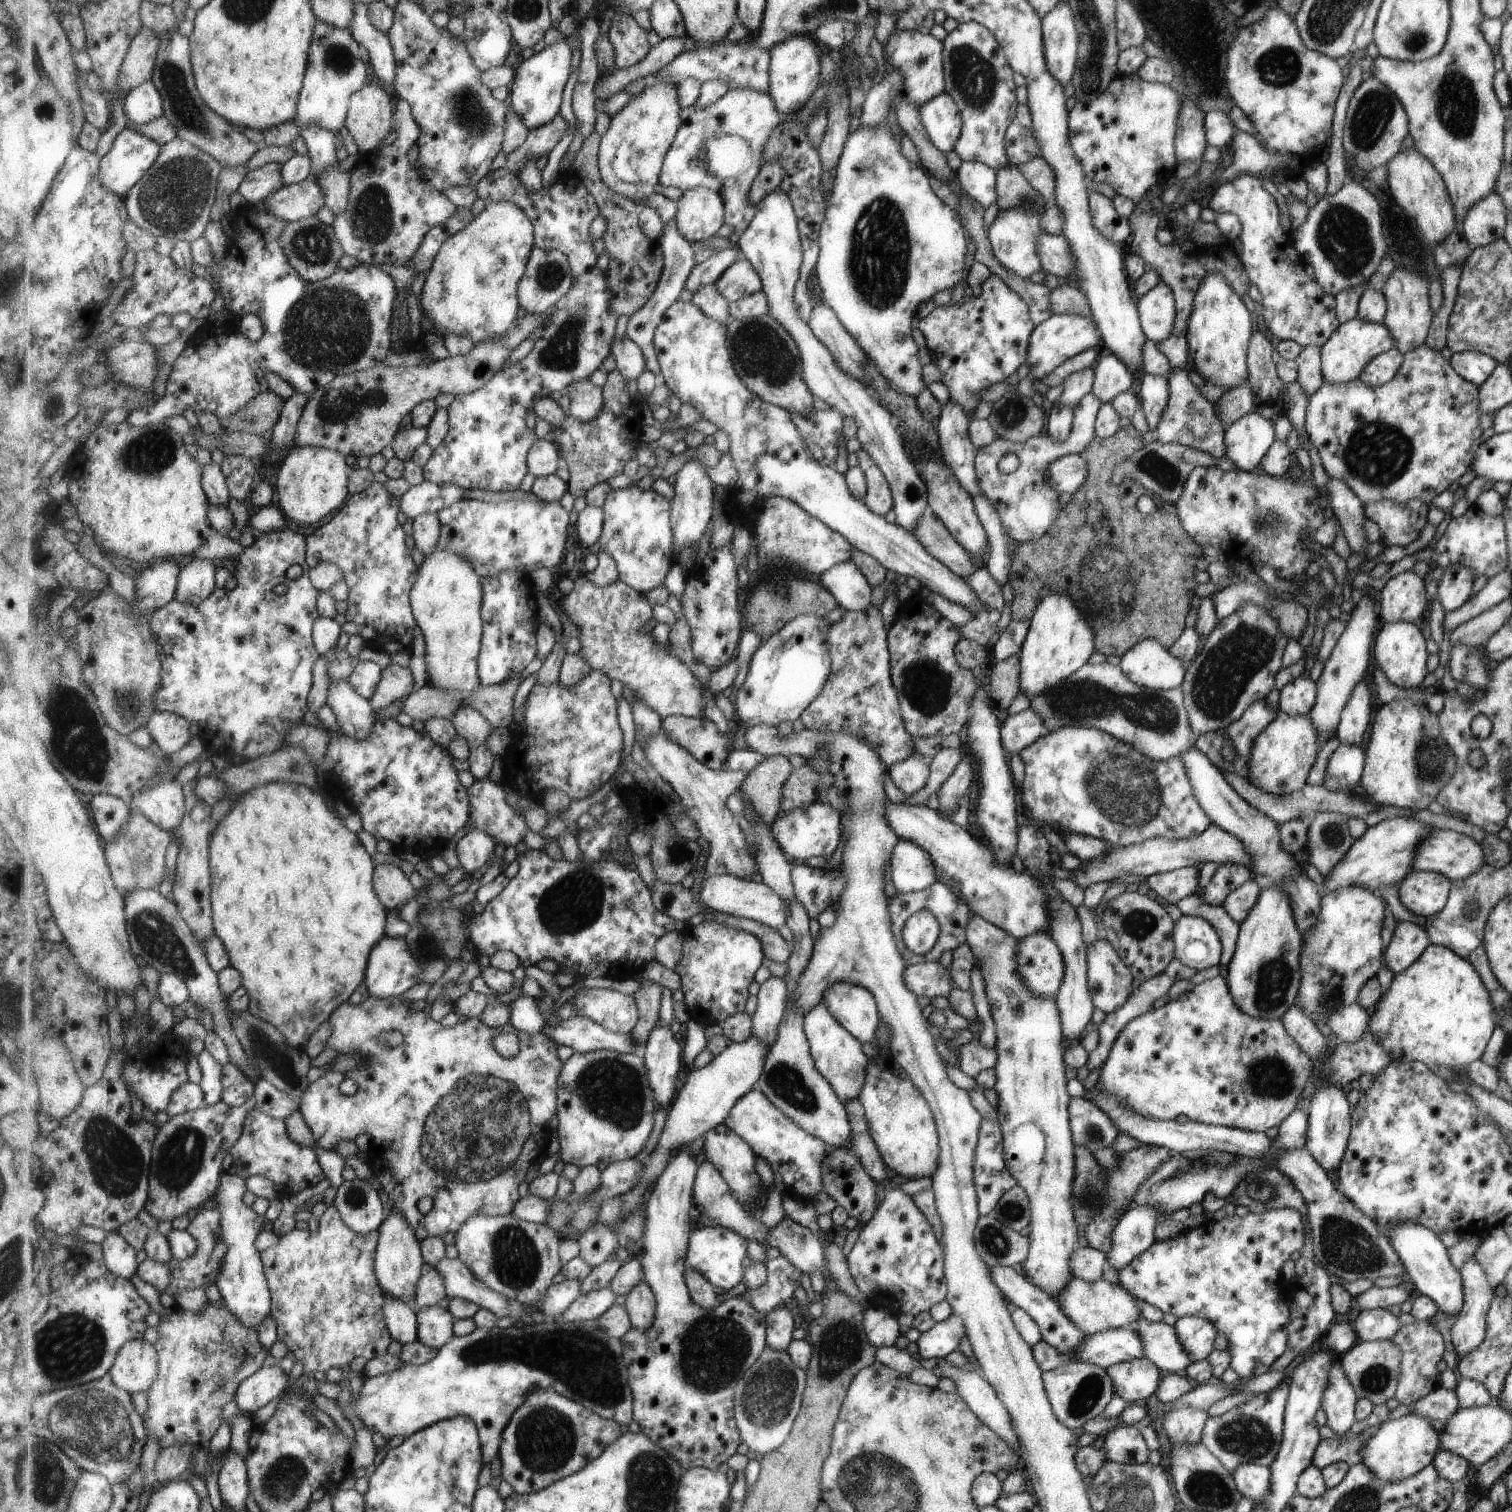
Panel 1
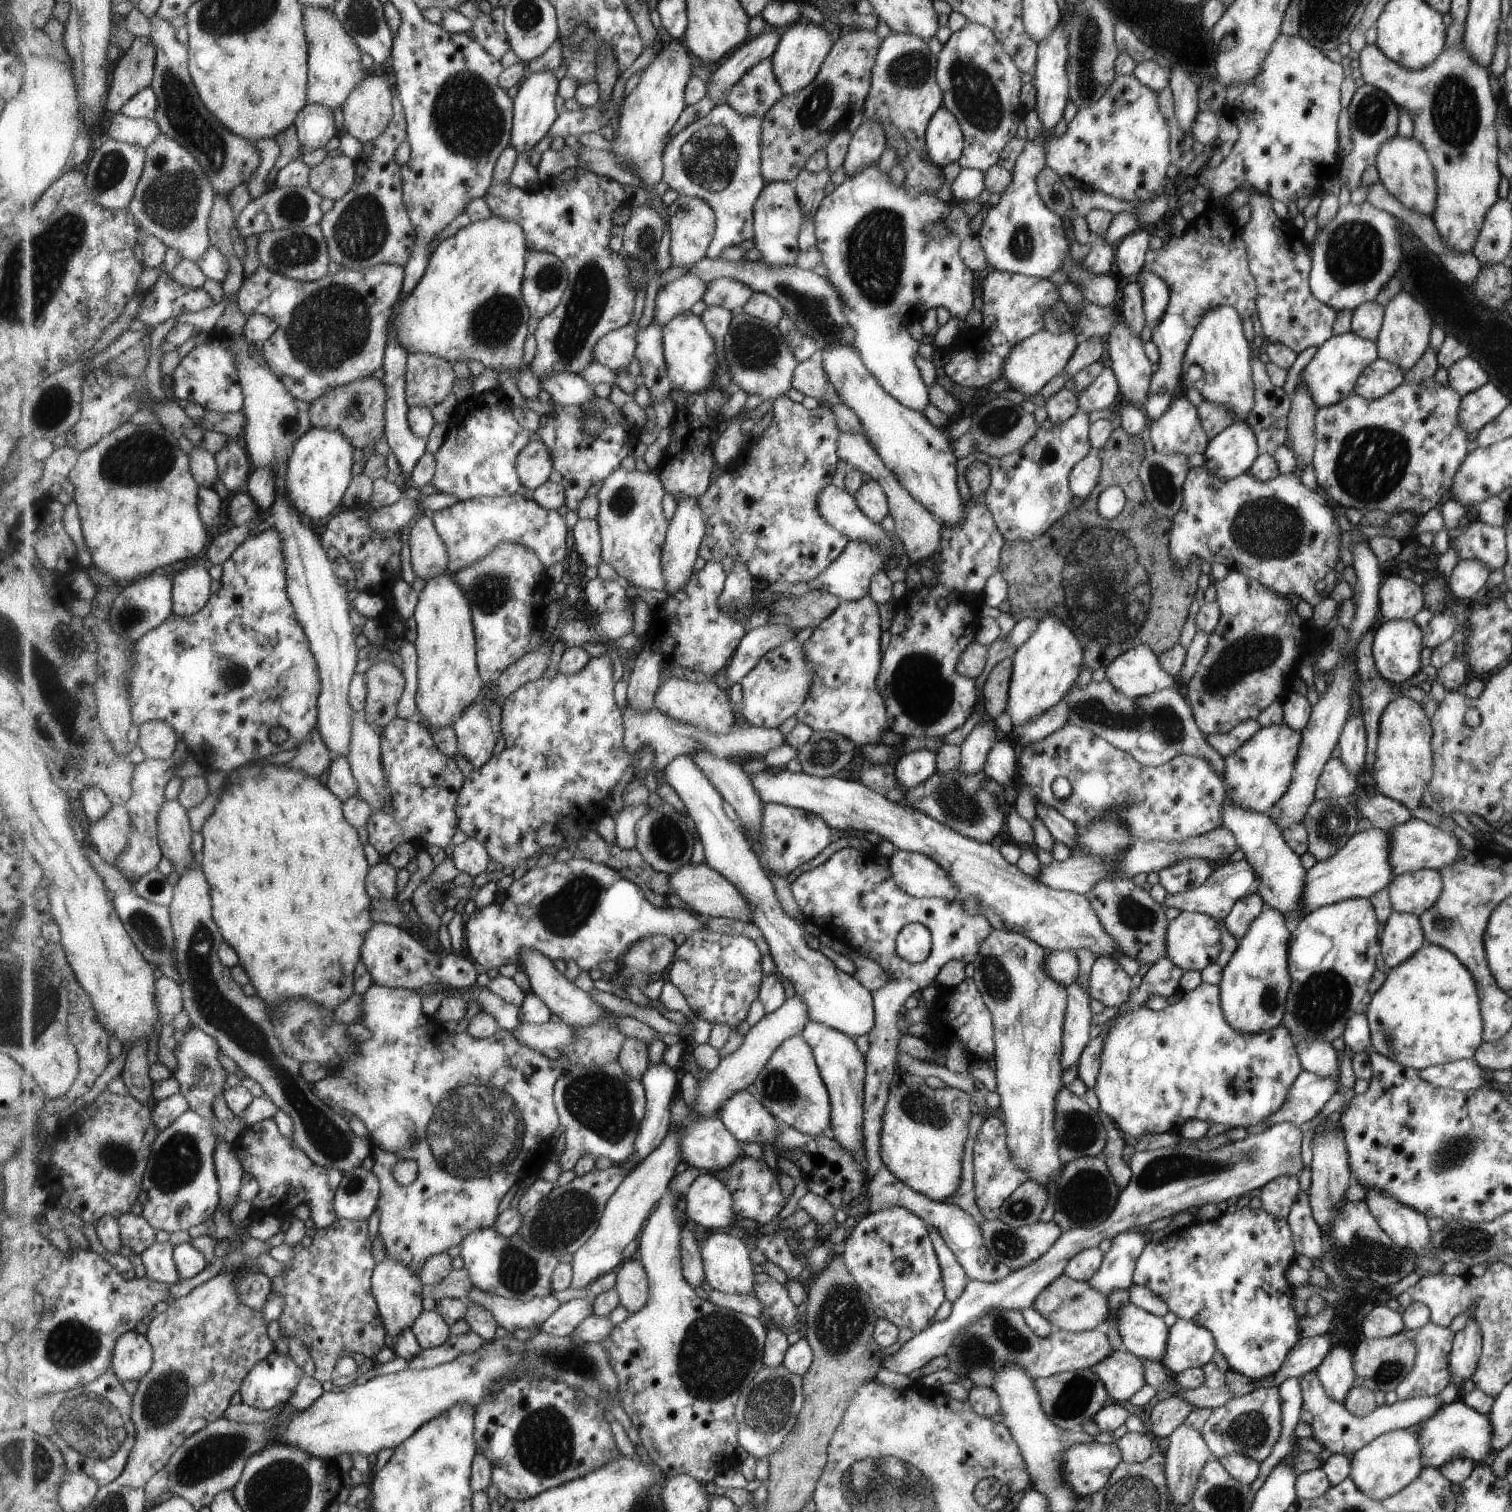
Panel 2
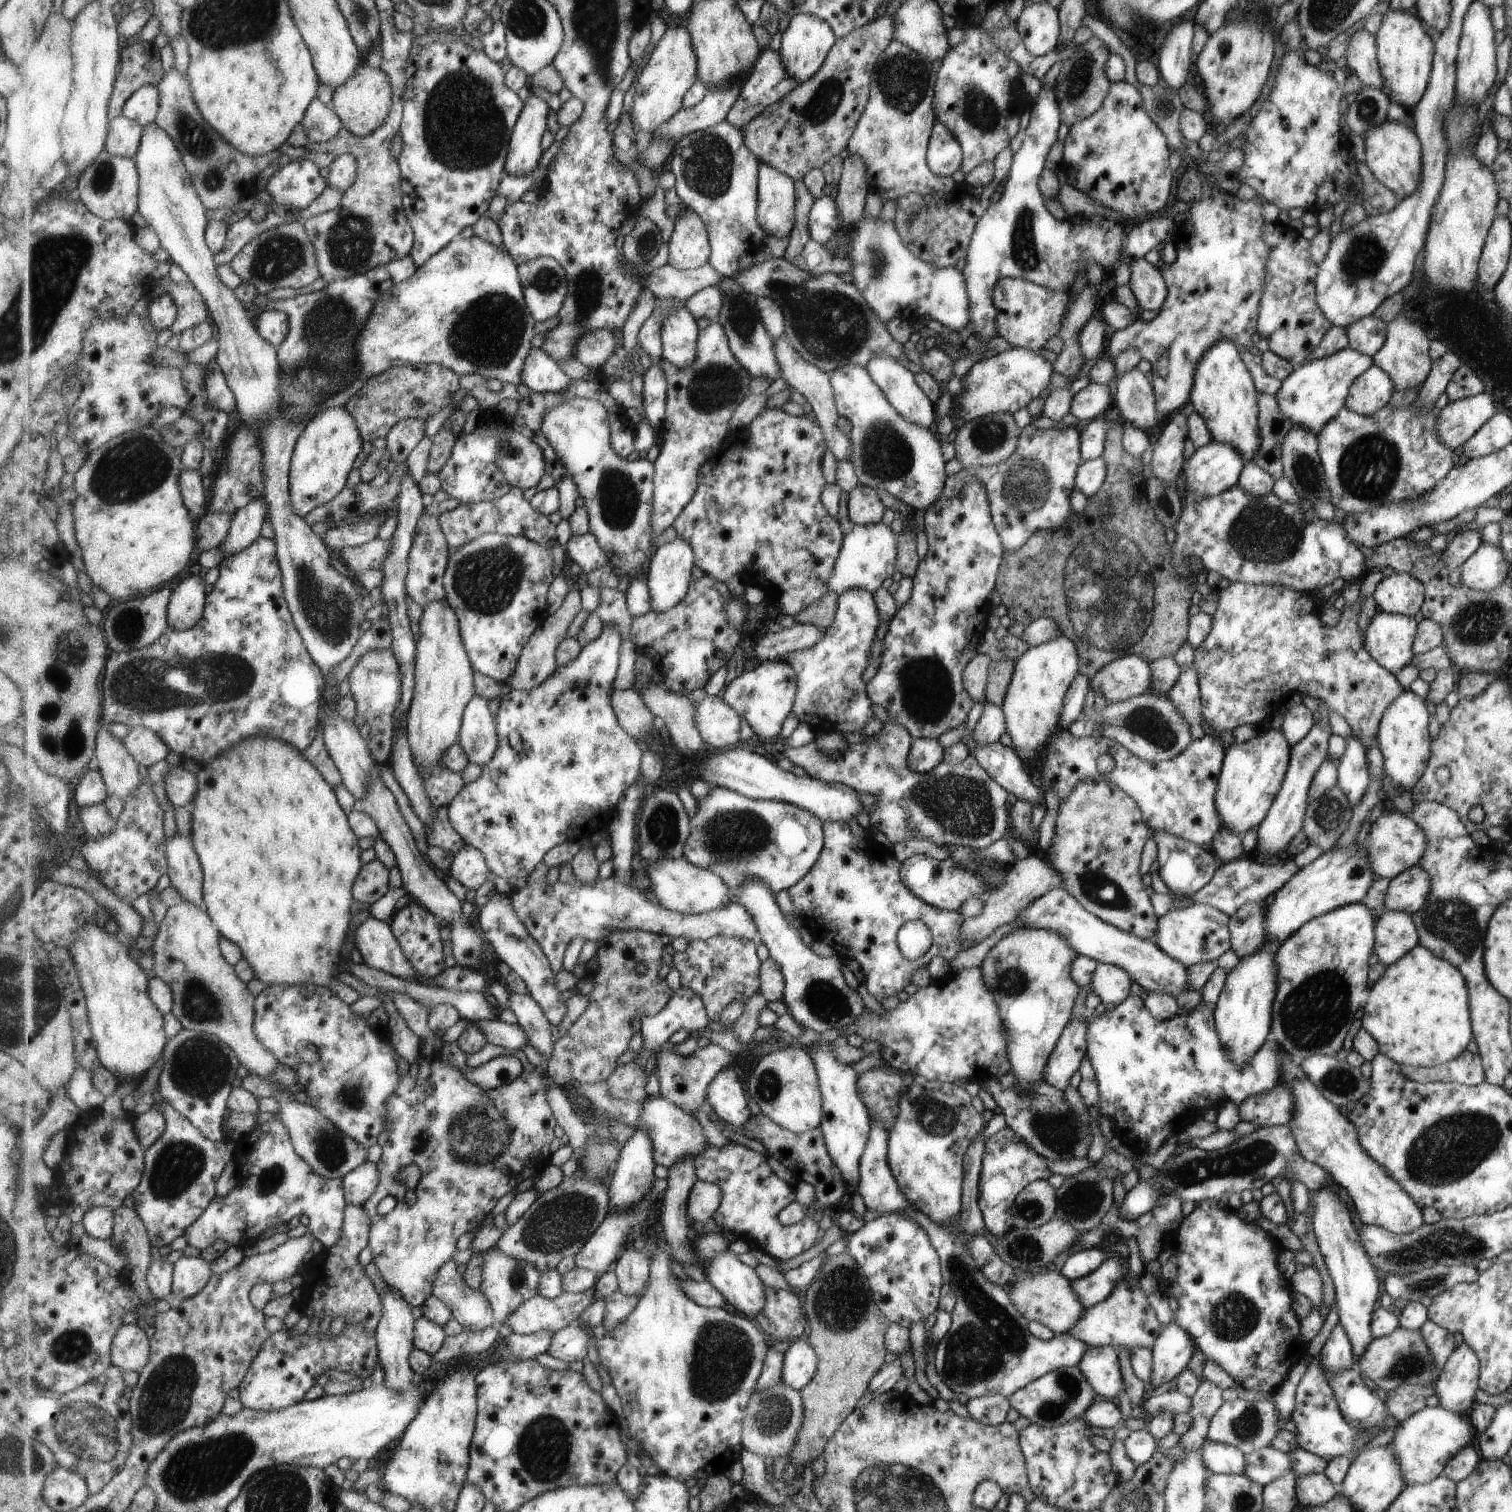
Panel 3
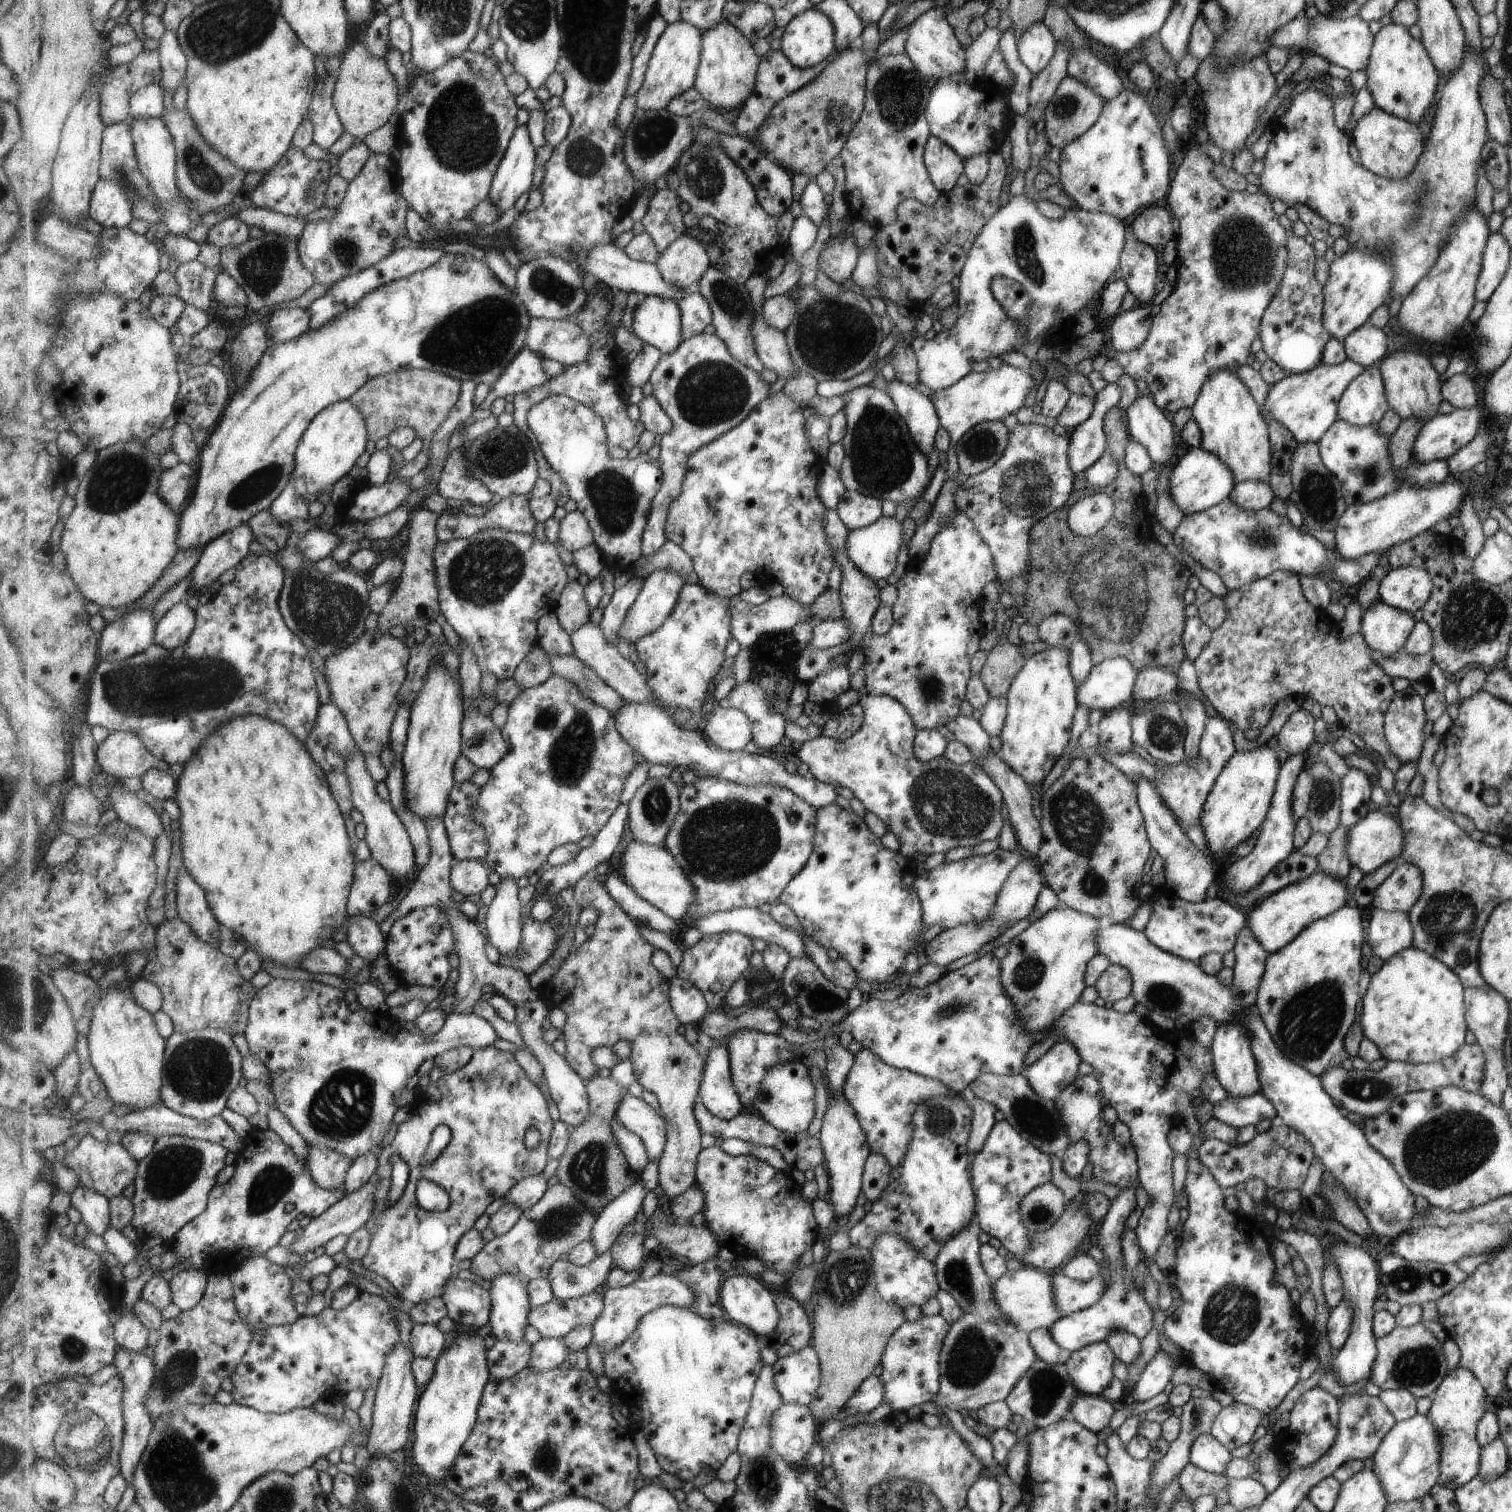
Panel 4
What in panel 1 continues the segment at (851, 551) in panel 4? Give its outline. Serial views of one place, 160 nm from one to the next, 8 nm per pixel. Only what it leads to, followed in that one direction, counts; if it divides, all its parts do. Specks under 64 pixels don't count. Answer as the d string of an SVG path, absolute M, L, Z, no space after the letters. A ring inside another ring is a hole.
M850 559L831 566L818 578L823 586L827 586L827 591L834 596L838 606L844 611L867 610L869 594L873 593L873 589L869 588L865 576L859 571L857 564Z

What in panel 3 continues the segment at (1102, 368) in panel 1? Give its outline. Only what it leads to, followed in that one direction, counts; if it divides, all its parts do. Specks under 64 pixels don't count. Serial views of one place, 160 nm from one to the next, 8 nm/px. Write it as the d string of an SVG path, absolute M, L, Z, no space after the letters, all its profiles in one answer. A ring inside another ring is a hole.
M1087 384L1071 398L1069 413L1082 424L1104 415L1111 402L1110 390L1109 384Z

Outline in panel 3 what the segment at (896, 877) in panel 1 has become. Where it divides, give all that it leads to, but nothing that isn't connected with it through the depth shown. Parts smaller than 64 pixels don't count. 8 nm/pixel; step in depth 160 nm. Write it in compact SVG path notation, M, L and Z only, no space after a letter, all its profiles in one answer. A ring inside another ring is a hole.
M913 854L913 856L903 860L900 873L901 882L909 888L911 894L917 895L926 904L935 906L940 910L957 912L959 906L962 906L967 898L987 895L988 892L979 876L975 876L973 872L961 868L949 857L945 860L934 860L929 856L925 856L925 854Z

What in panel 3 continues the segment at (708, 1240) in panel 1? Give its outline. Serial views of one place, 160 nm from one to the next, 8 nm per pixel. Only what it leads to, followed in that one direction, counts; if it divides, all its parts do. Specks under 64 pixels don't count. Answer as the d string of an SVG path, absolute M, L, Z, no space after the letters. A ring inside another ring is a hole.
M729 1248L709 1262L706 1280L719 1290L733 1310L747 1317L762 1313L767 1303L766 1287L751 1266L745 1266Z

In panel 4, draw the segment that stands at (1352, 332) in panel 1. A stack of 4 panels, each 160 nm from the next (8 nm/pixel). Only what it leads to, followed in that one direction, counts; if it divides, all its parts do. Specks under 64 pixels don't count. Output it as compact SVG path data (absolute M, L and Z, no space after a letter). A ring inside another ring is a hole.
M1345 358L1341 364L1318 364L1307 373L1296 373L1275 382L1269 388L1261 412L1265 421L1277 420L1283 424L1296 442L1317 443L1333 423L1338 420L1338 401L1346 388L1360 373L1363 366Z

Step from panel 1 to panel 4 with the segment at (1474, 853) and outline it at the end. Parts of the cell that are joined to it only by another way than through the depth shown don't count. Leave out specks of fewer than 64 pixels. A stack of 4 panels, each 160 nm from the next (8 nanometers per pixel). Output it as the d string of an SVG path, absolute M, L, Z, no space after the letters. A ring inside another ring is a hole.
M1375 810L1368 812L1354 826L1349 827L1345 852L1347 852L1351 867L1358 868L1363 875L1373 873L1379 866L1389 862L1391 858L1400 859L1403 849L1406 848L1404 831L1397 826L1395 820L1391 820L1392 817Z

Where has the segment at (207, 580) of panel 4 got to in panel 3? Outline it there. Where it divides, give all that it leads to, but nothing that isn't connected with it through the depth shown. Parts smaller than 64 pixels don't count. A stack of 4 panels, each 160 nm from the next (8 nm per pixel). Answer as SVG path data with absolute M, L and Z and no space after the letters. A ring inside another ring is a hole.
M265 497L253 500L240 509L233 518L233 528L221 546L225 558L247 550L259 540L261 528L265 524L265 516L269 514L269 506L264 503L267 504Z

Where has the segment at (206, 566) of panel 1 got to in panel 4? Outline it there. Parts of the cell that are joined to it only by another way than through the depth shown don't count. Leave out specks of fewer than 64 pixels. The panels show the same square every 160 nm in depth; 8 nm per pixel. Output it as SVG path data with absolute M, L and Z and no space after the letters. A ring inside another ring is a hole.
M186 597L173 605L160 619L154 644L163 648L179 648L194 634L197 627L196 609L191 610Z

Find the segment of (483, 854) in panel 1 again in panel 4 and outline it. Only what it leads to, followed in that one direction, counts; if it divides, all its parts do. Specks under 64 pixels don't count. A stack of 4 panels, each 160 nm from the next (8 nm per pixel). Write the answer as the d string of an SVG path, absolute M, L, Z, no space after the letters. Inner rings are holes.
M457 860L453 866L452 886L464 897L477 893L481 895L491 884L491 880L489 880L490 868L484 860L481 861Z

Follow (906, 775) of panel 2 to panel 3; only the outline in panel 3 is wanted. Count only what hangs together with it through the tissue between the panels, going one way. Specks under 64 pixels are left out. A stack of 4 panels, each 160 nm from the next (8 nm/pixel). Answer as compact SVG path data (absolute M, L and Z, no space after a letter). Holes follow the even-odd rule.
M914 739L904 763L908 764L915 774L923 774L942 762L942 753L943 749L936 739Z

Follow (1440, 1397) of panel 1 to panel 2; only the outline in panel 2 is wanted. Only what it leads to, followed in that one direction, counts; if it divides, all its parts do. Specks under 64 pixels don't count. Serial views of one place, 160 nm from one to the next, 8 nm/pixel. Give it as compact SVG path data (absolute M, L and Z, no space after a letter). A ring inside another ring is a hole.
M1314 1370L1303 1374L1298 1380L1302 1395L1299 1421L1309 1424L1311 1438L1317 1440L1319 1444L1322 1444L1322 1448L1329 1450L1331 1454L1353 1454L1383 1432L1407 1429L1414 1424L1425 1422L1443 1406L1443 1402L1437 1396L1419 1396L1396 1401L1394 1404L1384 1403L1371 1410L1366 1416L1355 1417L1343 1407L1341 1402L1333 1402L1331 1398L1327 1398Z

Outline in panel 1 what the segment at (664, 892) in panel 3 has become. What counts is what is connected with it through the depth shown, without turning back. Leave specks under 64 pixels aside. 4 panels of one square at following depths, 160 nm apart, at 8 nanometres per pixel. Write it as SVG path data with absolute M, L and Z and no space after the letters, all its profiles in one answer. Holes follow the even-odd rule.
M729 874L707 877L701 885L700 900L713 911L749 918L778 930L787 925L787 916L791 914L791 906L787 904L787 898L777 894L767 884L749 882Z

